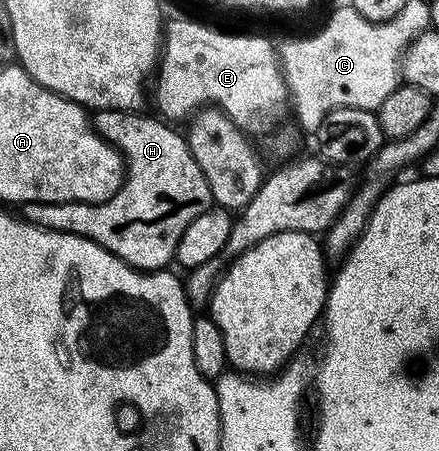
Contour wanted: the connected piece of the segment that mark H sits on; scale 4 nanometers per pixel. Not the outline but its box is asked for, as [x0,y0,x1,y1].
[21,108,213,274]

